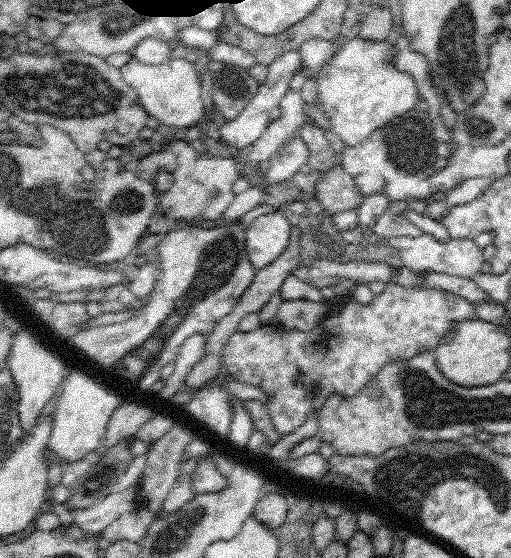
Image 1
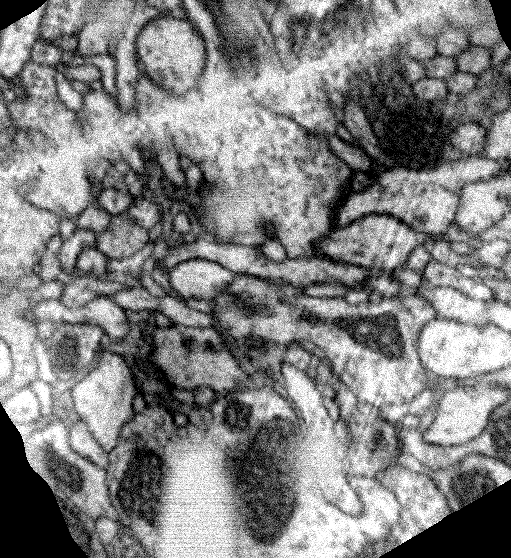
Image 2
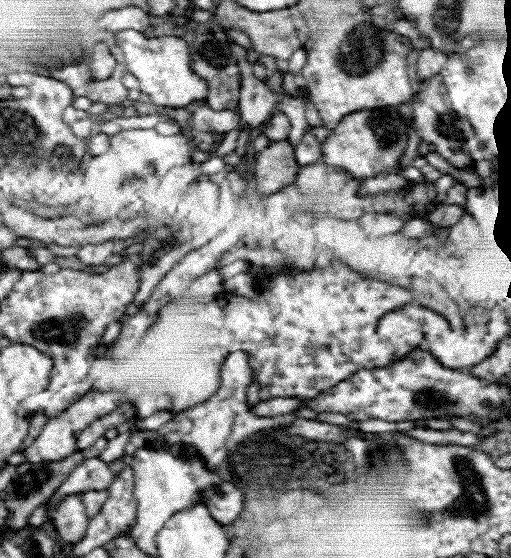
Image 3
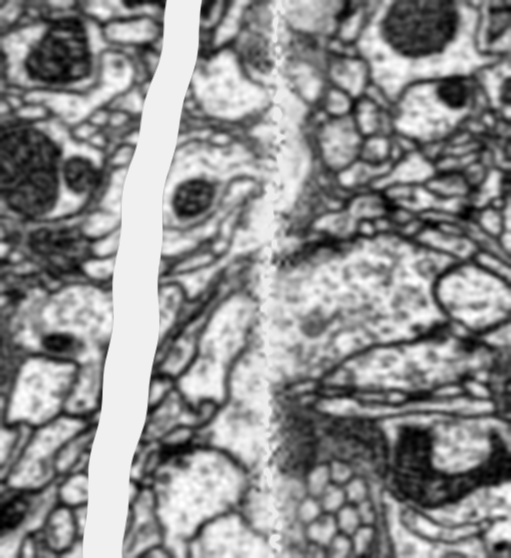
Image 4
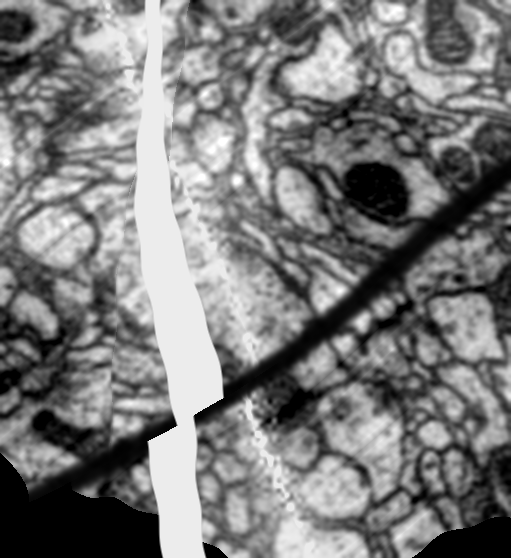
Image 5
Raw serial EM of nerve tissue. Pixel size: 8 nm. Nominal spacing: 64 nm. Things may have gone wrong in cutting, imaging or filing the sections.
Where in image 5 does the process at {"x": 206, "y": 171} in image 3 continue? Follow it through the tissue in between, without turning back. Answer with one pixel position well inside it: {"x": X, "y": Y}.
{"x": 409, "y": 190}

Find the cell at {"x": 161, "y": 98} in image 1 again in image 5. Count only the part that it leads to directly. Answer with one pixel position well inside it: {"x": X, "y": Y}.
{"x": 333, "y": 70}

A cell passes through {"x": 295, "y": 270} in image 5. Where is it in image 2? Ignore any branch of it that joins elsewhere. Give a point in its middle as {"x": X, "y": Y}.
{"x": 273, "y": 247}

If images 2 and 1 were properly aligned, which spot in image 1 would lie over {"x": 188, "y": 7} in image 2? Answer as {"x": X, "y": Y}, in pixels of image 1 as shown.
{"x": 503, "y": 385}

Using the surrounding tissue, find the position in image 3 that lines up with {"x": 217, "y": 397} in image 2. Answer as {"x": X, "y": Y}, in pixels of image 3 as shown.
{"x": 89, "y": 156}

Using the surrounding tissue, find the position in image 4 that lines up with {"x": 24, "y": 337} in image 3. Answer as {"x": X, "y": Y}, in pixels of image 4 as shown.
{"x": 39, "y": 353}

